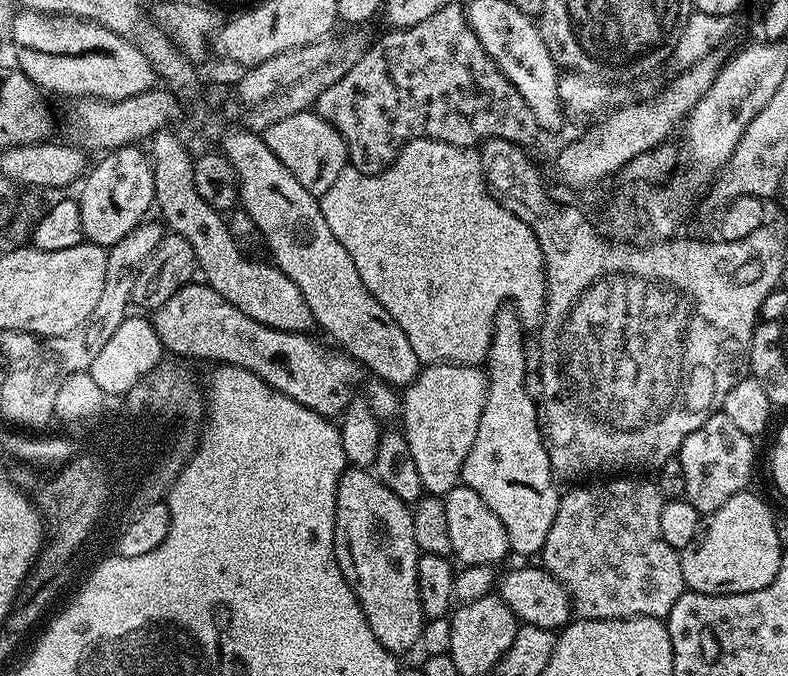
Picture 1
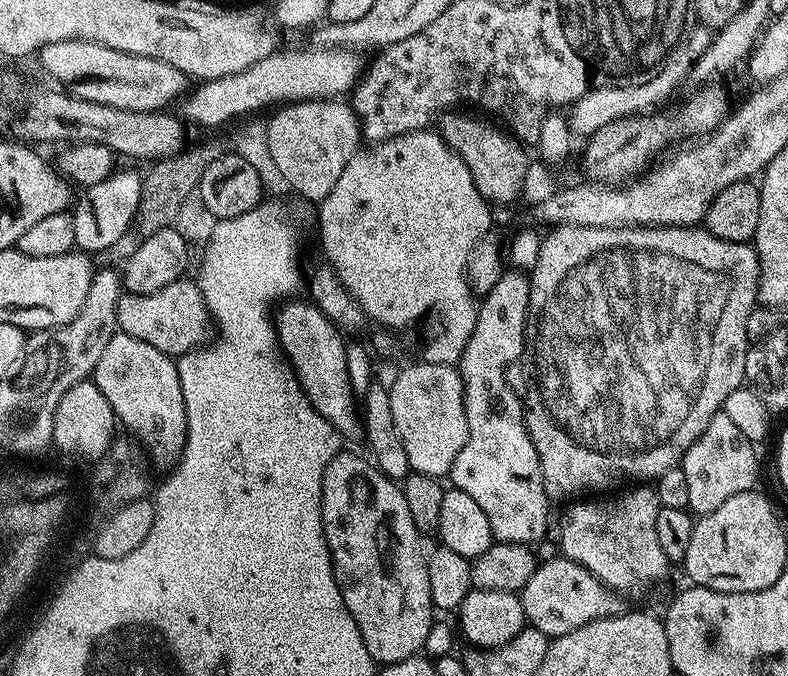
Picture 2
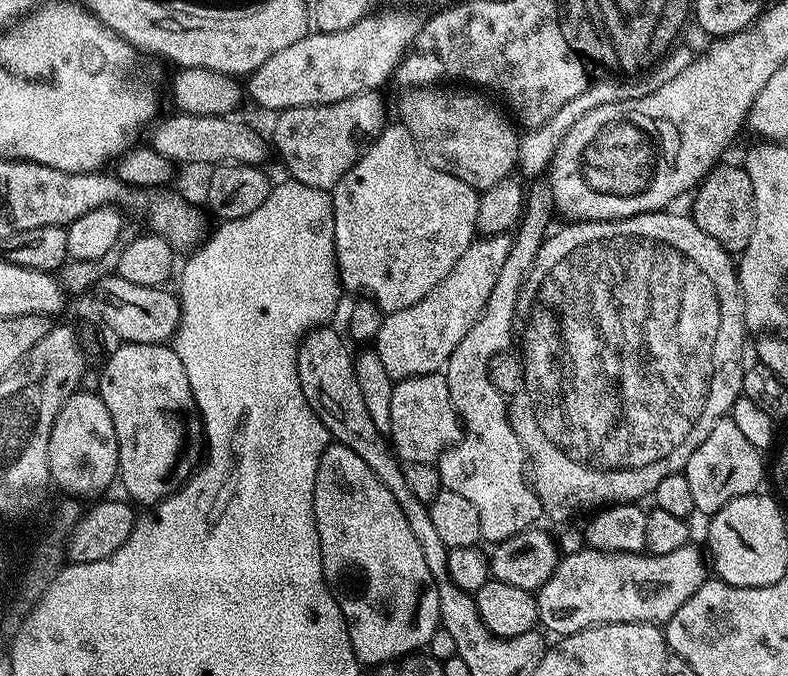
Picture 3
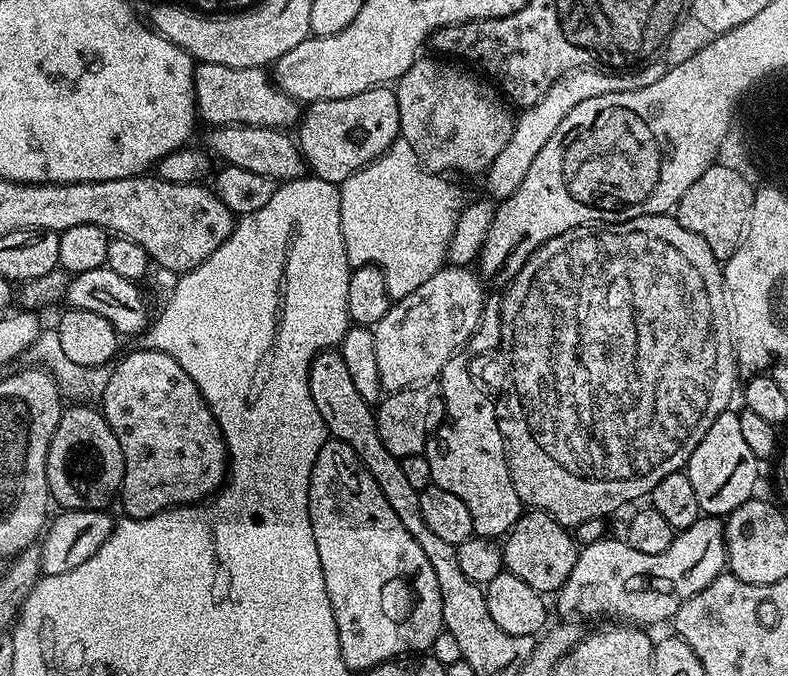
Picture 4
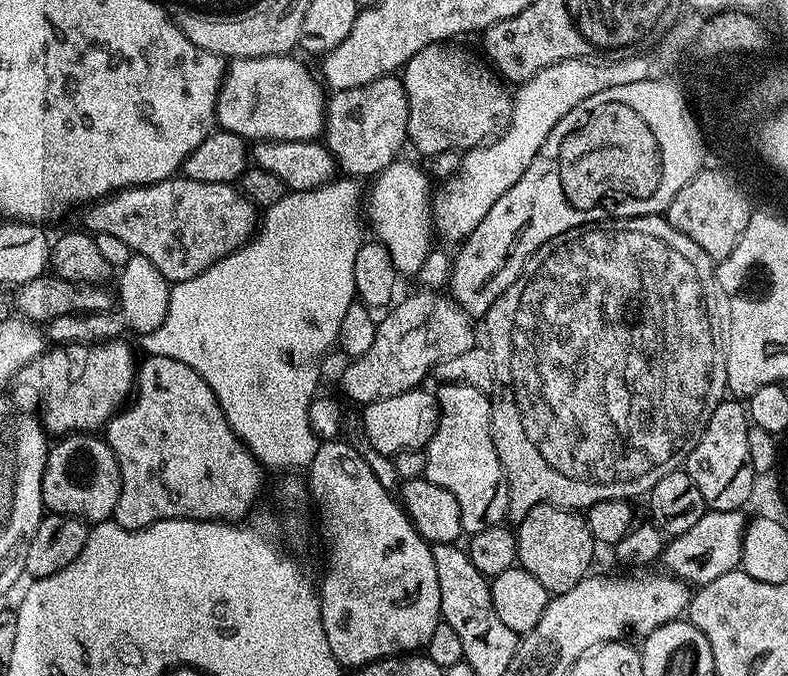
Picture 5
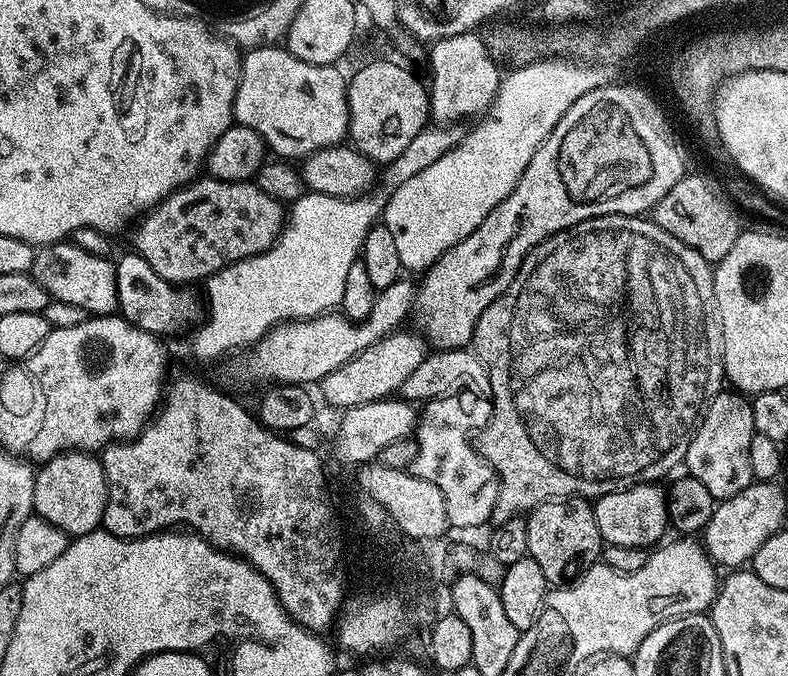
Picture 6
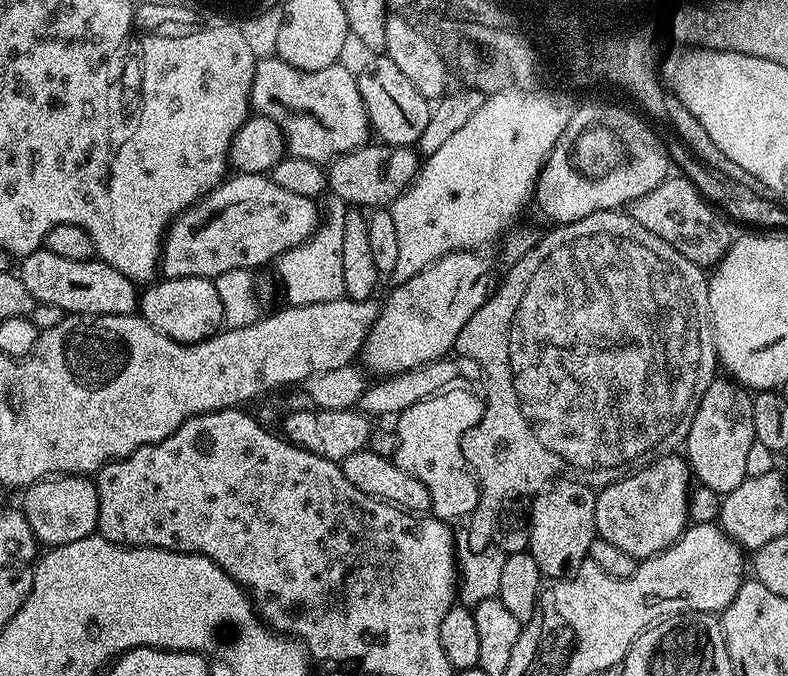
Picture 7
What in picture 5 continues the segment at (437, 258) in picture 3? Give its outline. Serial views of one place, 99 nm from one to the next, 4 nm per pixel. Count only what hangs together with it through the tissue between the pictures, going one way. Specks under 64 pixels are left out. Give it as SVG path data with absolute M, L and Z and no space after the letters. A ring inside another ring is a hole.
M398 158L386 170L374 177L372 197L366 200L366 220L372 223L371 235L390 250L397 273L401 277L415 277L417 270L426 262L428 253L433 251L432 197L434 184L416 164L405 158Z

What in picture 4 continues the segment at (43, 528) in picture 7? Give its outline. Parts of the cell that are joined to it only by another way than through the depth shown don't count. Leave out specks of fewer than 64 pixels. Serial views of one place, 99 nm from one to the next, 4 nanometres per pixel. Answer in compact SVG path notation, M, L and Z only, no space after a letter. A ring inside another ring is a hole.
M73 403L65 407L60 414L60 421L52 435L50 442L48 461L46 462L46 478L49 482L51 499L64 510L75 510L78 508L95 508L97 510L105 507L104 503L112 495L121 491L124 483L124 451L110 426L106 422L103 411L87 404Z

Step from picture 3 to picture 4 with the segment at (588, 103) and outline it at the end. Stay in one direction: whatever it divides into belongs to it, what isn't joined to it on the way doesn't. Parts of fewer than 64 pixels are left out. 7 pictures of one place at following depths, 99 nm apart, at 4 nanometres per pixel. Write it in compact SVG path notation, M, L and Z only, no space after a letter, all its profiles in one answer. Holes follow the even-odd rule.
M662 66L648 68L643 74L635 76L630 74L608 77L602 74L602 70L592 68L581 68L575 72L570 72L566 76L561 76L546 90L546 94L533 108L525 108L519 113L515 121L510 142L502 150L488 168L486 179L488 179L487 195L492 198L503 198L514 194L522 186L522 178L526 178L526 170L530 170L530 162L538 158L538 150L550 142L550 134L558 130L562 118L578 106L578 102L586 102L586 98L598 98L602 94L618 94L619 92L632 92L642 86L650 86L650 82L658 82L658 78L664 76L665 69Z

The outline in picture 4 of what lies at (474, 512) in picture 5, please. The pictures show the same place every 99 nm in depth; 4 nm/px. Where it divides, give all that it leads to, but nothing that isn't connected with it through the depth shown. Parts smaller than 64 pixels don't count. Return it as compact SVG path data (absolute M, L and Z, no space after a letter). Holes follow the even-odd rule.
M460 354L452 356L442 366L438 377L446 427L443 429L444 437L442 432L439 439L429 443L426 449L432 484L442 490L450 490L450 494L466 502L475 535L500 538L512 531L522 515L522 505L510 478L508 450L504 446L504 435L500 432L497 405L493 397L474 382L468 360L462 357Z

